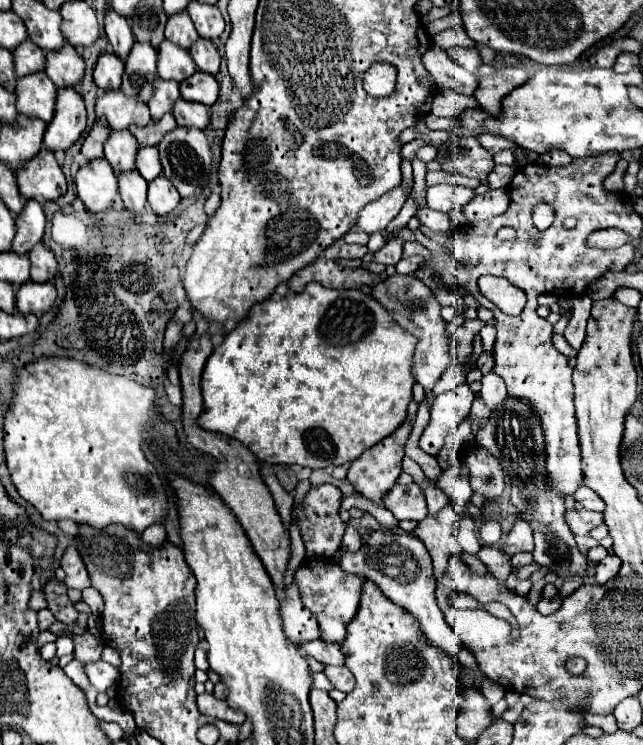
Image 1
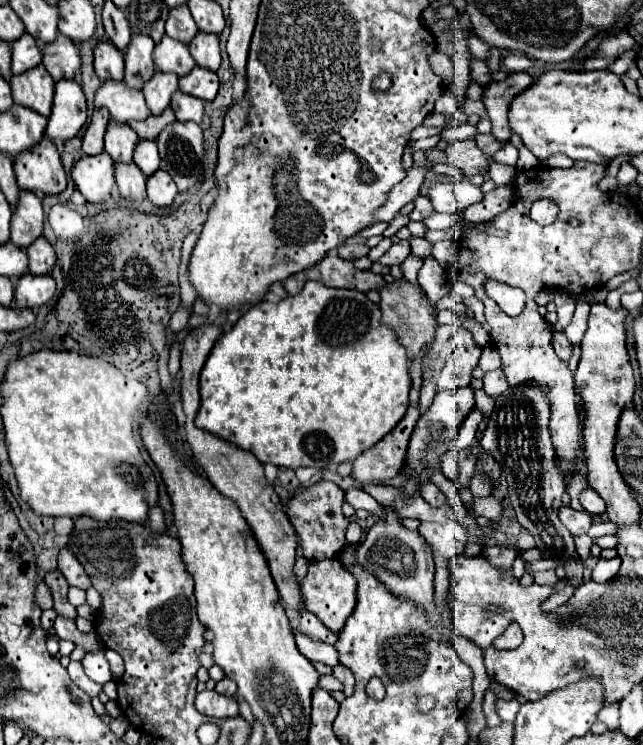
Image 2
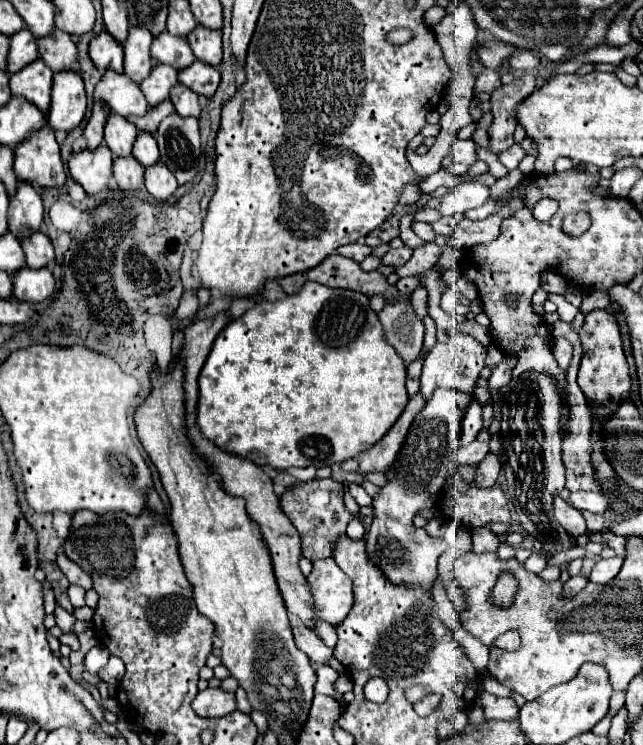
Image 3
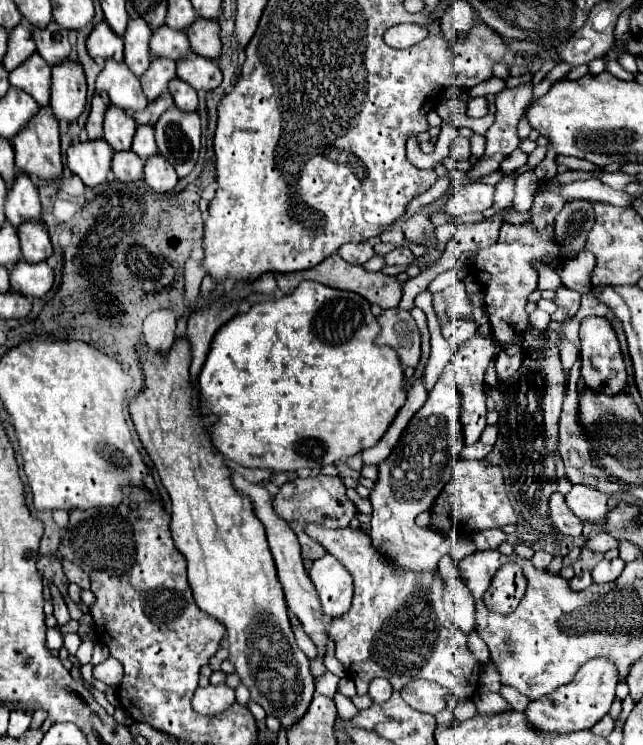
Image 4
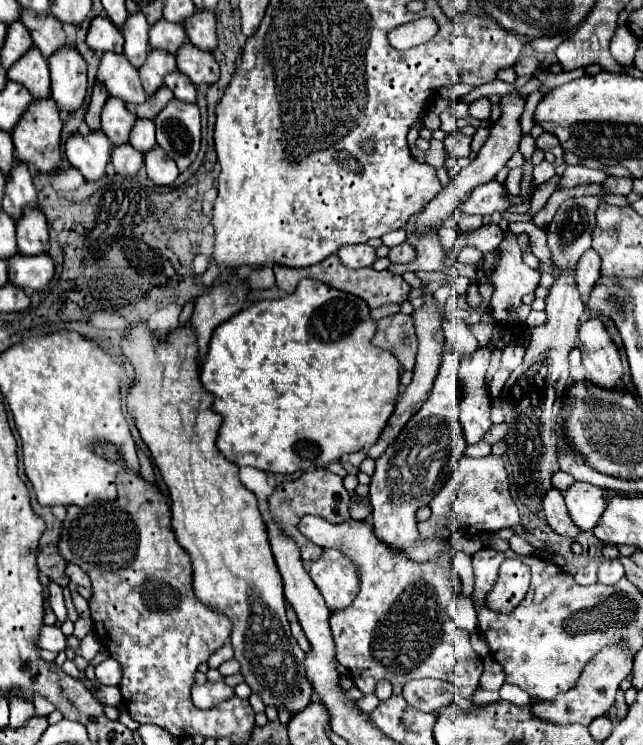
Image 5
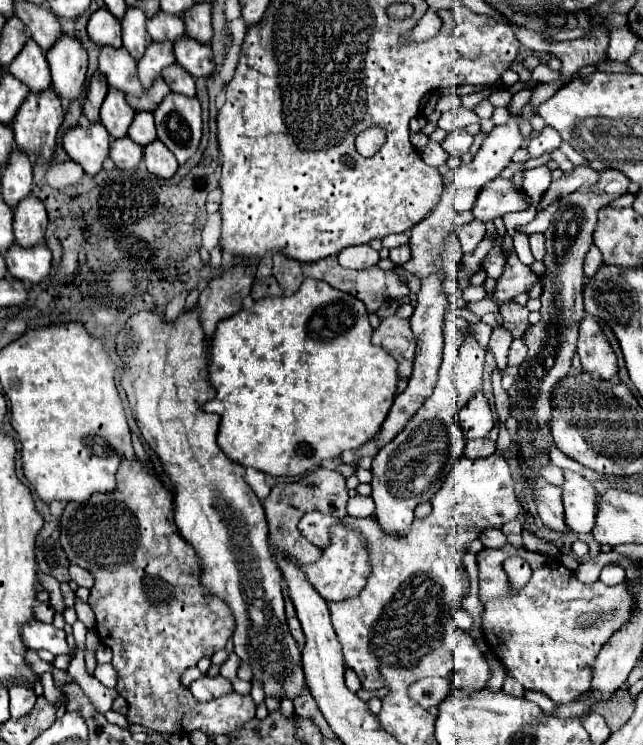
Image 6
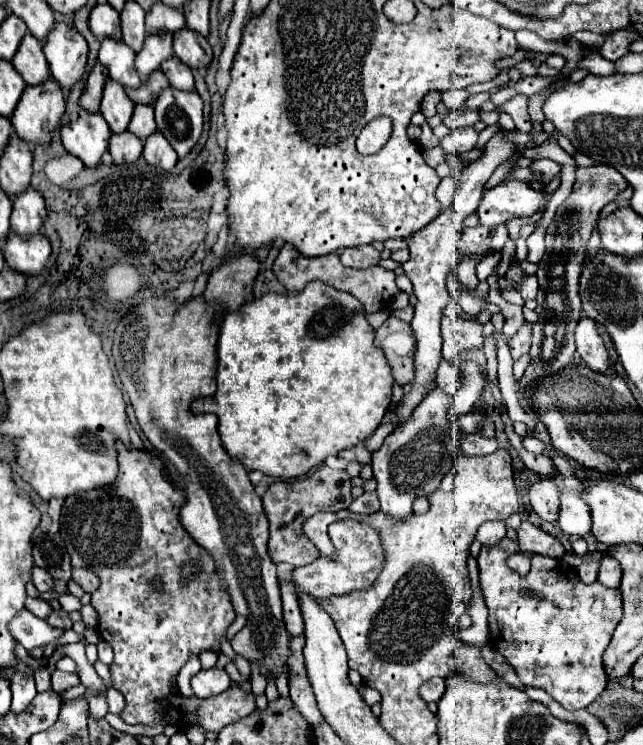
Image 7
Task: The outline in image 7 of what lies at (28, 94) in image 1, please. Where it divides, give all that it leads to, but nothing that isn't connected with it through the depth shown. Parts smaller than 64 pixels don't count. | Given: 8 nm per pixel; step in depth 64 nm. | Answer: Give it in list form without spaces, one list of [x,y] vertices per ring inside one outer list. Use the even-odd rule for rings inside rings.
[[[28,32],[20,44],[20,52],[12,58],[14,70],[24,78],[28,86],[44,84],[50,78],[50,66],[44,58],[42,44]]]

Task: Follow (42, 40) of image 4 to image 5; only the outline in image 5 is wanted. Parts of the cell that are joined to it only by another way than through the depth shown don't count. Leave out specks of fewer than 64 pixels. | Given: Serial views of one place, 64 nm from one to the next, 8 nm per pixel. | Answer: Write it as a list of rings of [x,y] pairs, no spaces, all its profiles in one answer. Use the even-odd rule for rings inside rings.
[[[22,12],[20,20],[30,30],[34,44],[42,52],[44,58],[50,58],[54,52],[66,46],[66,34],[62,30],[62,24],[54,16],[36,20],[36,16],[28,16],[28,12]]]

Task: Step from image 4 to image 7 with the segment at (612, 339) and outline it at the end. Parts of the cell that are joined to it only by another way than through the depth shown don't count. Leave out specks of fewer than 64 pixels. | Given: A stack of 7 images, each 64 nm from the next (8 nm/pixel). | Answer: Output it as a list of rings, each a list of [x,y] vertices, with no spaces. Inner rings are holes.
[[[588,316],[580,318],[580,324],[576,326],[576,346],[582,362],[600,374],[606,374],[610,370],[610,354],[608,348],[596,328],[596,322]]]

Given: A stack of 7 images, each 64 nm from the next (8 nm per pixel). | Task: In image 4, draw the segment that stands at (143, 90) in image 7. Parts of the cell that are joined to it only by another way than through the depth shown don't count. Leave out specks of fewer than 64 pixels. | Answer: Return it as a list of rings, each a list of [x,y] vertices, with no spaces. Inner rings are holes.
[[[164,94],[160,96],[160,100],[154,100],[148,104],[148,108],[144,108],[144,112],[136,112],[132,114],[132,118],[136,120],[136,124],[148,124],[148,126],[154,126],[158,122],[158,118],[174,104],[172,96],[170,94]]]

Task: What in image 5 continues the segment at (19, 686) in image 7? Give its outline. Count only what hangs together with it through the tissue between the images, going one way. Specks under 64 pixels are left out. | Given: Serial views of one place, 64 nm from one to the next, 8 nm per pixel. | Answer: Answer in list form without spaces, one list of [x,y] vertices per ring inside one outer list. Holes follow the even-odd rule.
[[[10,700],[10,728],[24,726],[34,716],[34,704],[28,700]]]

